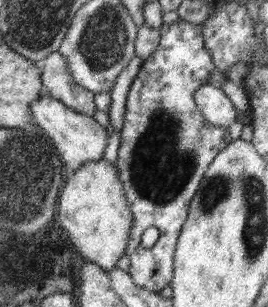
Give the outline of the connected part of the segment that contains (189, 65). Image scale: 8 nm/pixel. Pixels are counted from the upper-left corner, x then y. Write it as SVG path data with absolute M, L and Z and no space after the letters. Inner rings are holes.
M179 18L173 24L162 24L158 48L142 62L126 98L123 126L120 130L120 147L116 172L124 188L133 217L130 237L126 246L133 282L147 290L160 291L169 285L174 271L174 252L183 223L188 217L190 202L211 161L232 140L227 128L211 124L194 101L195 91L208 82L214 71L213 59L205 48L201 25L189 24ZM149 226L159 230L159 238L151 248L141 245L141 235Z

